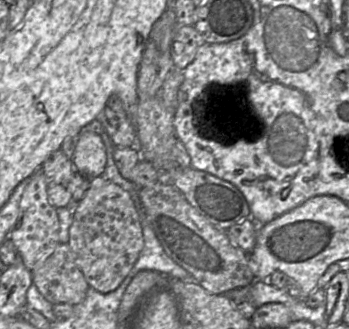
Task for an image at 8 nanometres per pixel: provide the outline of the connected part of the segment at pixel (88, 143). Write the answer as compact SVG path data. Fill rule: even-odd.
M81 131L72 162L75 169L87 178L101 176L107 162L106 147L101 136L94 131Z

